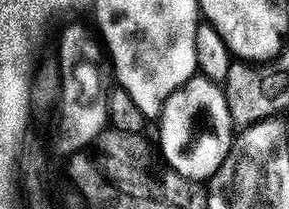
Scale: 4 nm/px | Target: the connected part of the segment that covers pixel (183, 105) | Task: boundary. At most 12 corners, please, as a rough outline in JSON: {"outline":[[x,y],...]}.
{"outline":[[203,74],[167,99],[169,169],[209,181],[231,155],[226,93]]}

